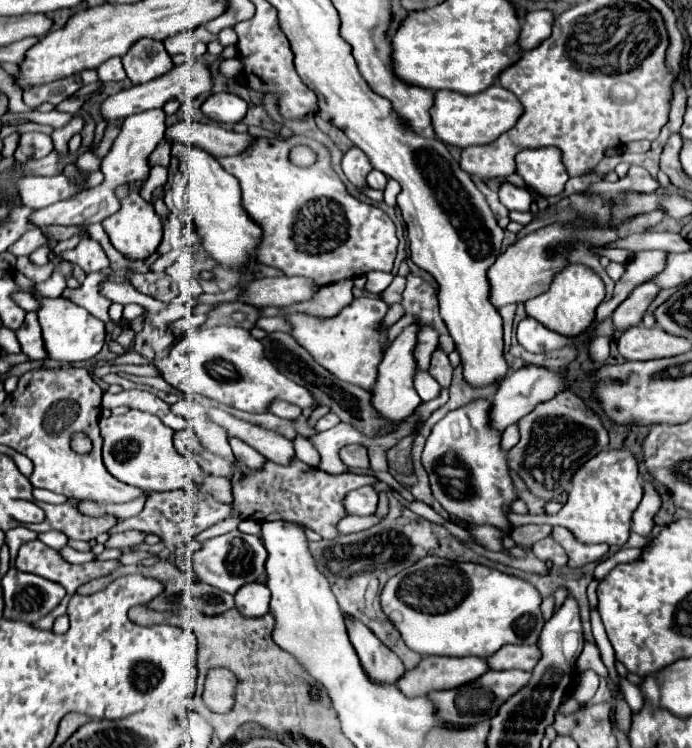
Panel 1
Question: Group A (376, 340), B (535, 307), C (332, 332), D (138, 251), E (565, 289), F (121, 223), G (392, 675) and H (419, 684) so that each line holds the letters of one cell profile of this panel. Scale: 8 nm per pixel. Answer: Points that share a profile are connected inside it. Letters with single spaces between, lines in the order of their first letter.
A C
B E
D F
G
H

